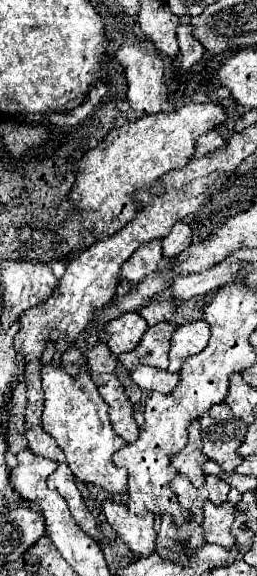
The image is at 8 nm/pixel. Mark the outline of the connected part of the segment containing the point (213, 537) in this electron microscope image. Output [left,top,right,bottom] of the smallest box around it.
[202,501,234,549]

